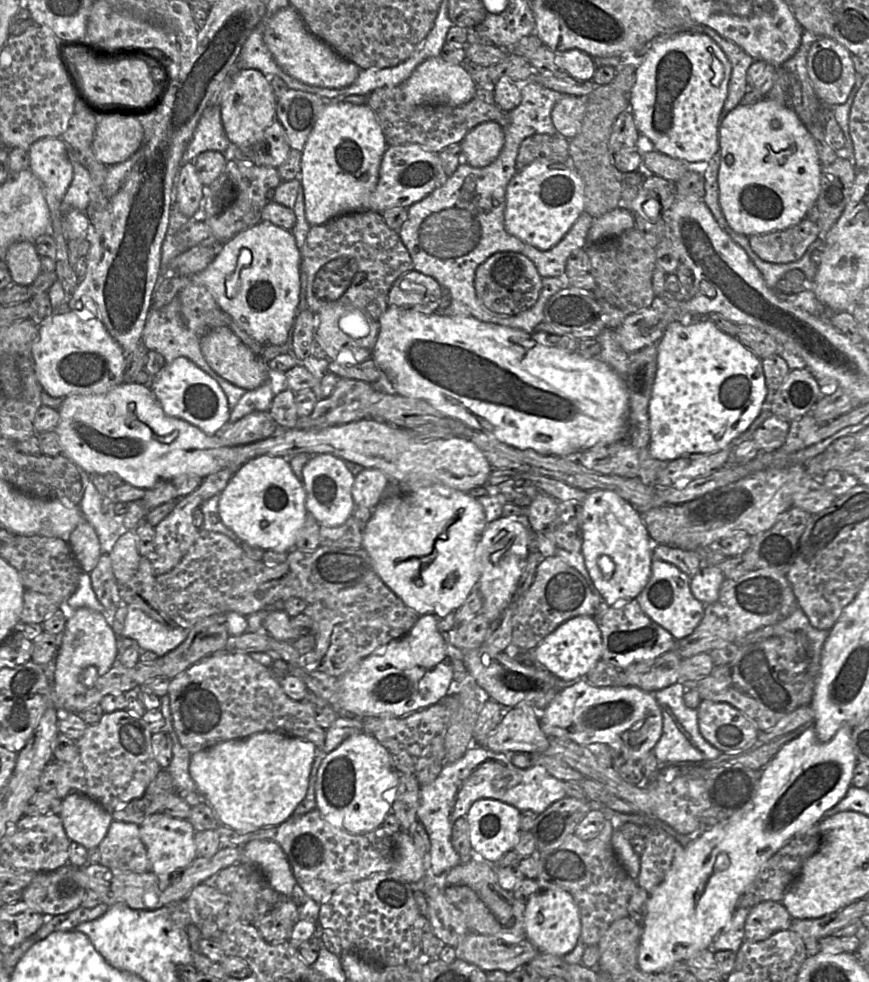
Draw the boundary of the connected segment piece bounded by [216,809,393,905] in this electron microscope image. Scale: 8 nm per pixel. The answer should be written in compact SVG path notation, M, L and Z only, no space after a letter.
M317 809L292 817L272 829L240 835L219 825L216 829L222 847L242 848L252 840L271 841L280 846L291 867L297 885L319 905L340 891L377 873L388 873L393 866L393 839L381 829L352 835L328 823Z

